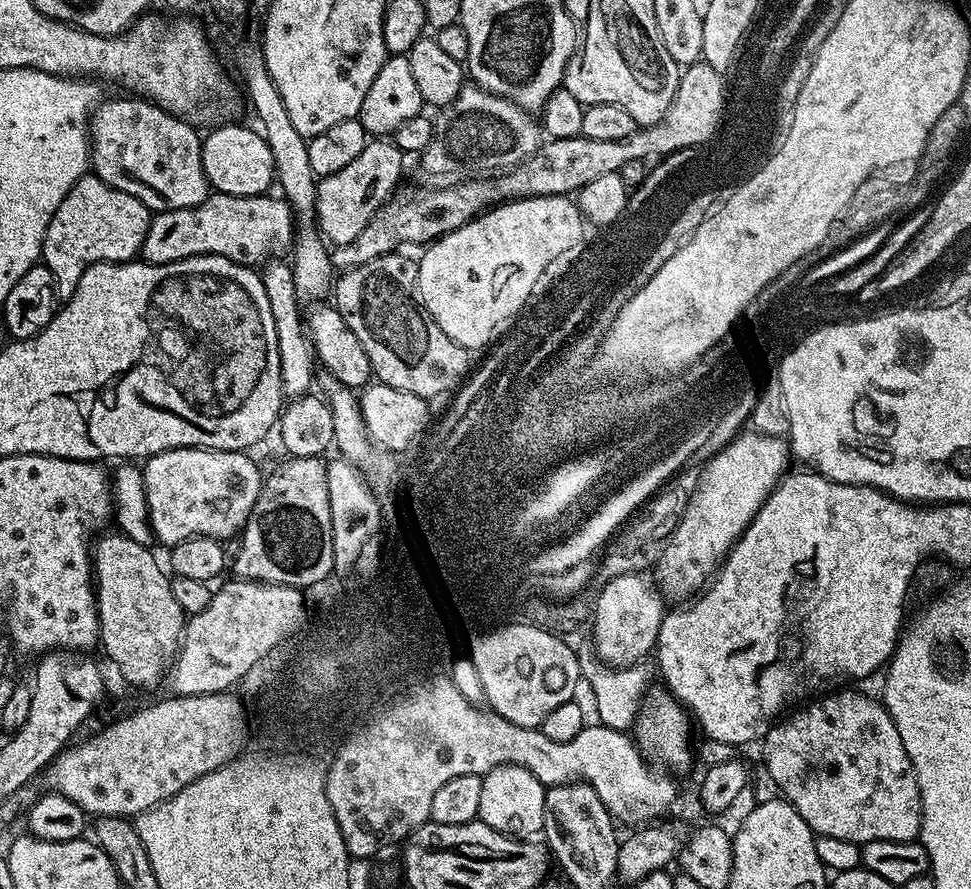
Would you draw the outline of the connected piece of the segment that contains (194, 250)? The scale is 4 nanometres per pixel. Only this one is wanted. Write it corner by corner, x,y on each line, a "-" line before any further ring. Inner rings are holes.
213,191
193,208
157,212
149,219
139,259
146,264
169,264
182,258
214,254
239,264
263,265
270,254
287,253
294,240
292,208
287,200
272,195
235,196

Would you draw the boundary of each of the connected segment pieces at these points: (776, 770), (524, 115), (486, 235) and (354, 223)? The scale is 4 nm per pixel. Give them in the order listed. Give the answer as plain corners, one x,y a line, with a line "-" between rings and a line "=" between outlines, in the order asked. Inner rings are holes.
848,690
829,691
827,694
808,702
813,702
813,704
805,703
800,706
805,706
805,708
797,707
795,709
797,712
793,716
785,715
779,722
773,723
765,736
762,737
764,768
768,771
769,778
785,792
781,793
786,797
788,803
794,805
798,810
798,814
802,814
806,826
810,826
810,830
815,832
817,836
846,838
850,842
861,846
866,842
874,842
875,840
893,840
894,842
916,840
920,835
920,791
916,781
916,772
913,770
910,758
906,754
906,746
902,746
902,738
898,735
898,726
894,726
890,714
884,709
883,703
879,699
871,700
870,697
863,696
860,692
844,691
=
471,82
465,83
458,98
435,115
430,142
418,156
428,176
448,176
444,178
459,182
503,174
528,160
542,146
542,128
533,113
=
571,195
499,203
421,251
425,252
418,256
416,295
446,338
469,350
487,349
497,339
496,328
525,311
528,288
539,285
542,270
554,258
575,253
585,243
584,228
584,214
=
388,138
369,139
368,145
338,174
319,177
316,186
316,227
329,245
354,242
372,220
372,215
384,207
397,191
405,153

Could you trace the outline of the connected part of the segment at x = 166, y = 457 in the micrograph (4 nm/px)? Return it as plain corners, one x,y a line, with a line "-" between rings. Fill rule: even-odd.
175,448
147,457
144,469
144,489
148,503
148,520
157,541
171,546
195,536
209,536
225,542
239,537
260,493
262,471
244,452
215,452
213,448

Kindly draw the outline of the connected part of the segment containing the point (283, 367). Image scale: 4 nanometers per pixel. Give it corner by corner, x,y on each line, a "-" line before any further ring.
272,258
263,265
262,279
266,286
266,298
270,298
270,314
274,314
274,334
278,334
278,358
280,359
280,373
284,383
284,394
288,398
299,398
309,395
312,388
312,364
314,368
314,353
306,335
306,326
302,321
302,312
291,263
284,264
280,258

